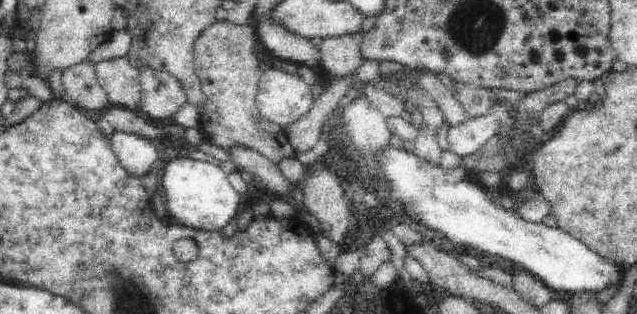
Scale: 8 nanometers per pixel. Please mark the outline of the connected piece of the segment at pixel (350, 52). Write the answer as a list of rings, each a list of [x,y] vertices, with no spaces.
[[[348,35],[322,39],[319,48],[323,70],[329,72],[330,76],[339,77],[364,66],[358,46],[357,38]]]

